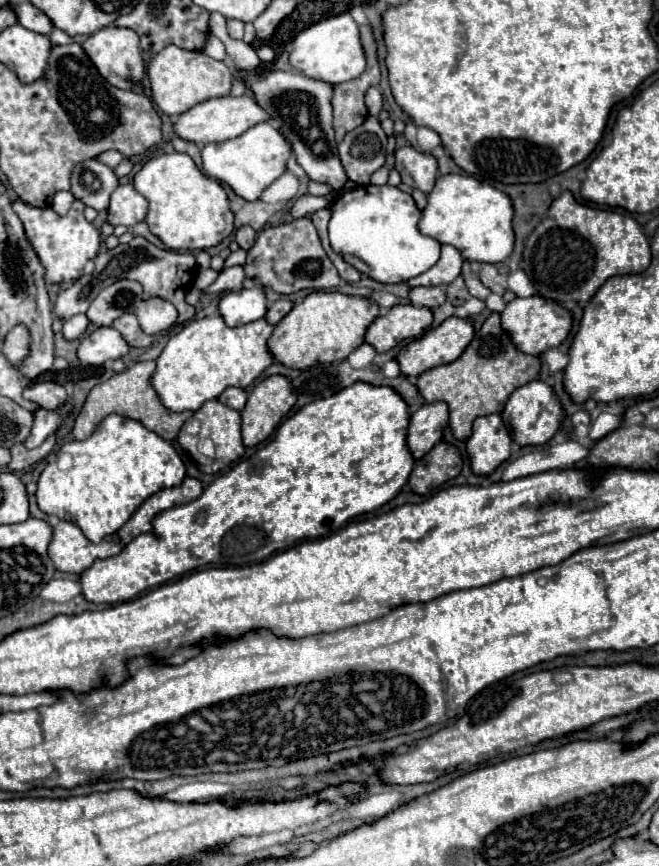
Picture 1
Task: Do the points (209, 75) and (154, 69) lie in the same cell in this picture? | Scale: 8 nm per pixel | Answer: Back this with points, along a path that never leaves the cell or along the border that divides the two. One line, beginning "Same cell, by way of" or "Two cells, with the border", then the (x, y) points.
Same cell, by way of (209, 81)

